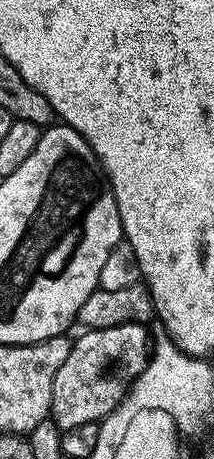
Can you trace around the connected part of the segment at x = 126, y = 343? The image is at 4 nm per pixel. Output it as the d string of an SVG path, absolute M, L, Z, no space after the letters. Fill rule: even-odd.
M142 325L89 329L81 334L73 340L66 363L54 375L50 417L62 431L82 427L82 423L99 423L110 416L140 380L150 356L150 333Z

